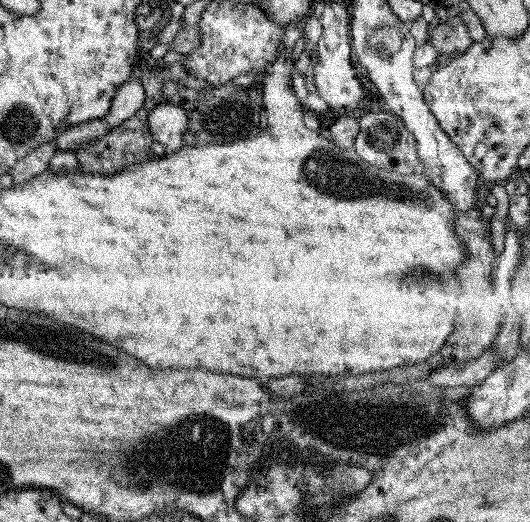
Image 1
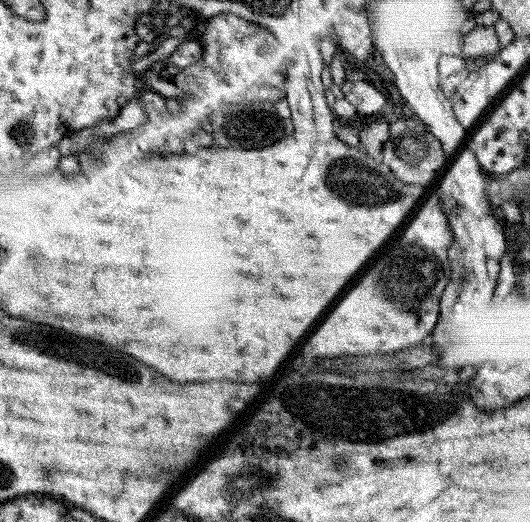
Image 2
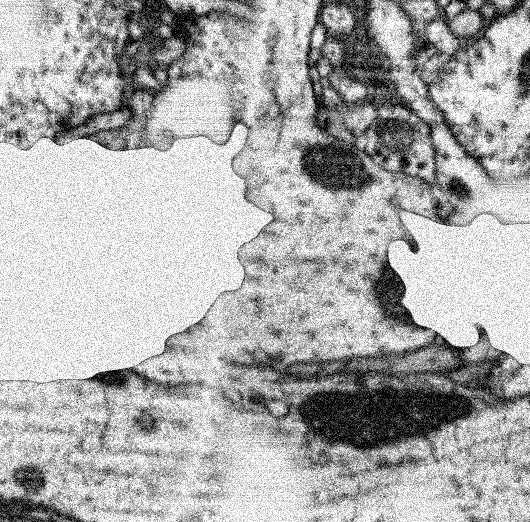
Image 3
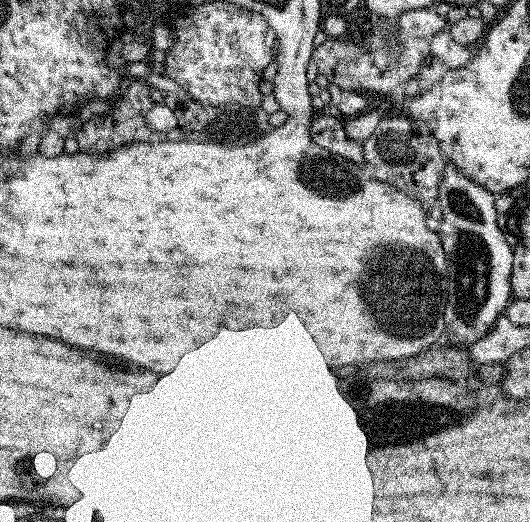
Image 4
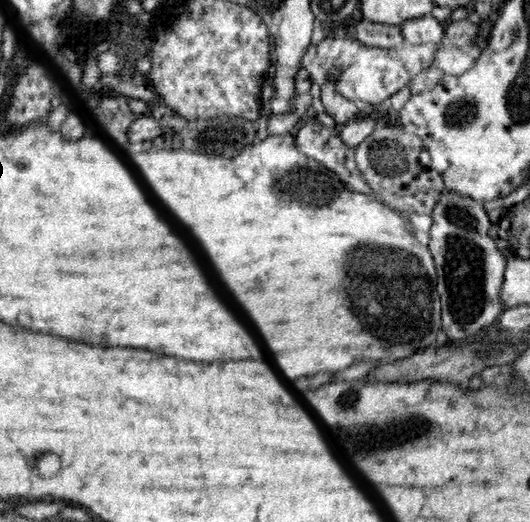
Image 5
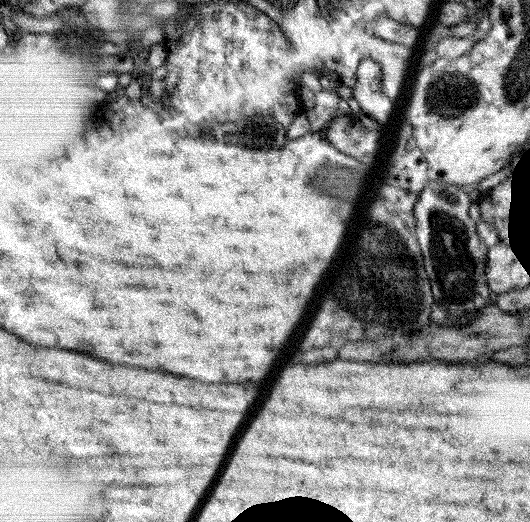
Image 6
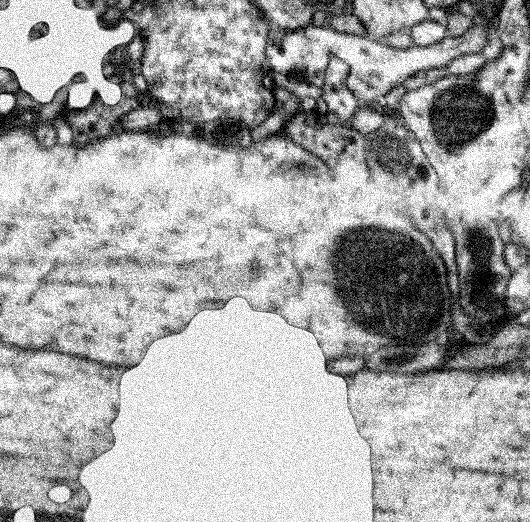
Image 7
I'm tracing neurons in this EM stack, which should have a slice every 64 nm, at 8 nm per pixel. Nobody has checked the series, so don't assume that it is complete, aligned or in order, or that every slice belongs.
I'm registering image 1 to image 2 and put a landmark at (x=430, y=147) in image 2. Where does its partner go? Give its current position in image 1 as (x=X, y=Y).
(x=403, y=140)

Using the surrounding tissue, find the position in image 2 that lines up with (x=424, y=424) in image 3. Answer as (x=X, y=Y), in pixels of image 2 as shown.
(x=421, y=422)

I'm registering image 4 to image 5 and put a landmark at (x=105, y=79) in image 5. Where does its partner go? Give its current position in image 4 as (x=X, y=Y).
(x=121, y=67)

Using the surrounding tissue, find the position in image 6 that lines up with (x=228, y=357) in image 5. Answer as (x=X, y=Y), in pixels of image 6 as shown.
(x=238, y=379)

